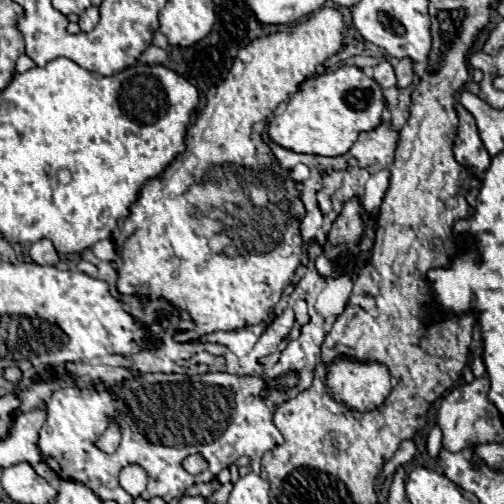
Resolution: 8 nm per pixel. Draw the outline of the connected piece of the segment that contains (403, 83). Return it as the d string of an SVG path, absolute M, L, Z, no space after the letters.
M408 57L400 59L394 65L394 69L396 69L396 79L398 79L398 89L408 87L412 83L412 79L414 79L414 63L412 63L412 59L408 59Z

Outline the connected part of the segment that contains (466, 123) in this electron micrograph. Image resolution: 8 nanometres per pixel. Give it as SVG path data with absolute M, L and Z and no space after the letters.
M456 103L456 113L458 113L458 119L460 119L458 135L456 135L456 141L454 141L456 161L460 165L464 165L468 171L476 173L476 177L480 177L480 175L484 175L484 171L490 165L490 155L484 149L484 143L478 135L474 117L460 103Z

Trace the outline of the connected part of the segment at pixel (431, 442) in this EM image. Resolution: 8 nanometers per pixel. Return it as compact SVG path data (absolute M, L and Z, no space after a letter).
M434 427L434 429L430 431L428 441L426 441L426 449L428 449L428 455L430 455L432 459L438 459L438 453L440 453L440 449L442 449L442 433L440 433L438 427Z

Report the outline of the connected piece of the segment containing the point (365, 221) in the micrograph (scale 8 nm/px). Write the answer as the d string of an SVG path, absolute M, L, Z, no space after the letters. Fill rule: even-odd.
M352 197L352 201L344 203L344 209L336 217L336 221L334 221L330 233L328 233L324 253L316 259L316 269L326 281L336 279L336 277L340 277L340 275L344 275L344 273L348 273L356 267L362 269L364 265L368 265L372 245L374 245L374 235L376 235L376 217L378 215L374 215L374 221L370 219L370 213L364 209L360 197ZM356 219L360 219L362 225L364 225L364 229L360 231L358 237L356 237Z

